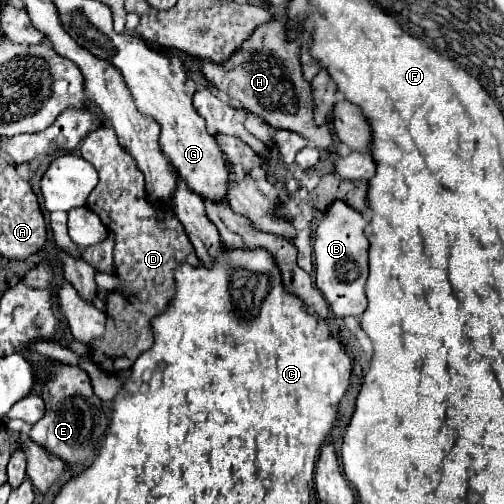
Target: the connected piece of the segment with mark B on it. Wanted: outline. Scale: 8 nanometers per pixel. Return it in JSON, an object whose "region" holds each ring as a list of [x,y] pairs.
{"region":[[[342,201],[332,203],[326,211],[326,219],[316,223],[314,237],[316,287],[322,291],[334,317],[362,315],[366,311],[364,285],[368,279],[368,239],[364,237],[364,227],[366,219]]]}

